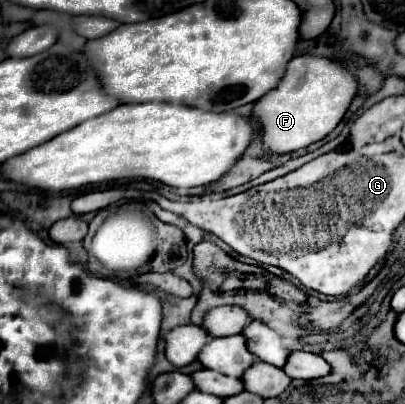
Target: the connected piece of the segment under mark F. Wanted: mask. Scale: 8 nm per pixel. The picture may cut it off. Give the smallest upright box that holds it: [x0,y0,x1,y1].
[253,55,357,155]

